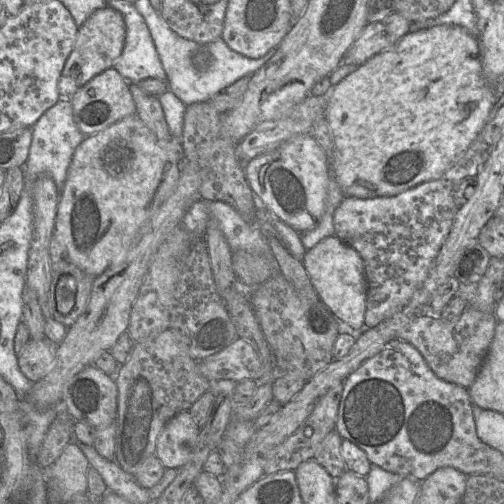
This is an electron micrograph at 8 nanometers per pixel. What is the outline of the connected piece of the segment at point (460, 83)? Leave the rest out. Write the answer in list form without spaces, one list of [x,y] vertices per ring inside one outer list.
[[[436,25],[406,33],[395,45],[374,55],[343,78],[335,85],[327,102],[326,118],[333,134],[330,165],[342,192],[345,196],[358,198],[394,196],[423,182],[442,177],[477,137],[498,96],[496,88],[485,77],[478,38],[465,28],[456,25]]]

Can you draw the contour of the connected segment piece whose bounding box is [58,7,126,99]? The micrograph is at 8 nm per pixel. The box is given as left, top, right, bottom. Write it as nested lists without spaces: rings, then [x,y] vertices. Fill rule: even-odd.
[[[110,7],[94,11],[79,28],[74,48],[63,67],[58,83],[60,98],[71,99],[91,79],[112,68],[123,52],[125,37],[126,26],[121,12]]]

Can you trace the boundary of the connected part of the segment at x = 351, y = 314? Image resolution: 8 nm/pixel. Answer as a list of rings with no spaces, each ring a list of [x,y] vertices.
[[[334,235],[306,251],[302,263],[319,298],[334,316],[354,330],[364,329],[367,281],[359,253]]]

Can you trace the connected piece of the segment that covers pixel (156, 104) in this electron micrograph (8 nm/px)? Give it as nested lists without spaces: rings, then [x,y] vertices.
[[[129,82],[130,91],[136,104],[136,114],[155,135],[158,141],[167,142],[172,135],[165,120],[158,97],[151,96],[134,82]]]

